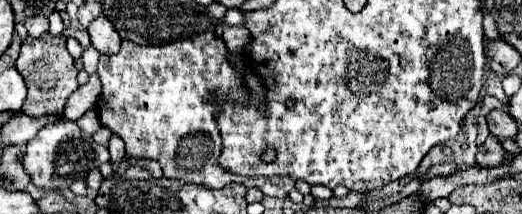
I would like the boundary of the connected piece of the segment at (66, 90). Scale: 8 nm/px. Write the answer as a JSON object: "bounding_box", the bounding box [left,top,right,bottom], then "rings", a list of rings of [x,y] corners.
{"bounding_box":[16,33,78,117],"rings":[[[46,33],[40,39],[26,37],[20,49],[20,57],[16,61],[16,69],[24,77],[28,85],[28,95],[22,111],[30,117],[40,117],[46,113],[62,113],[68,97],[78,89],[78,69],[74,67],[74,57],[66,49],[66,37],[52,37]]]}

